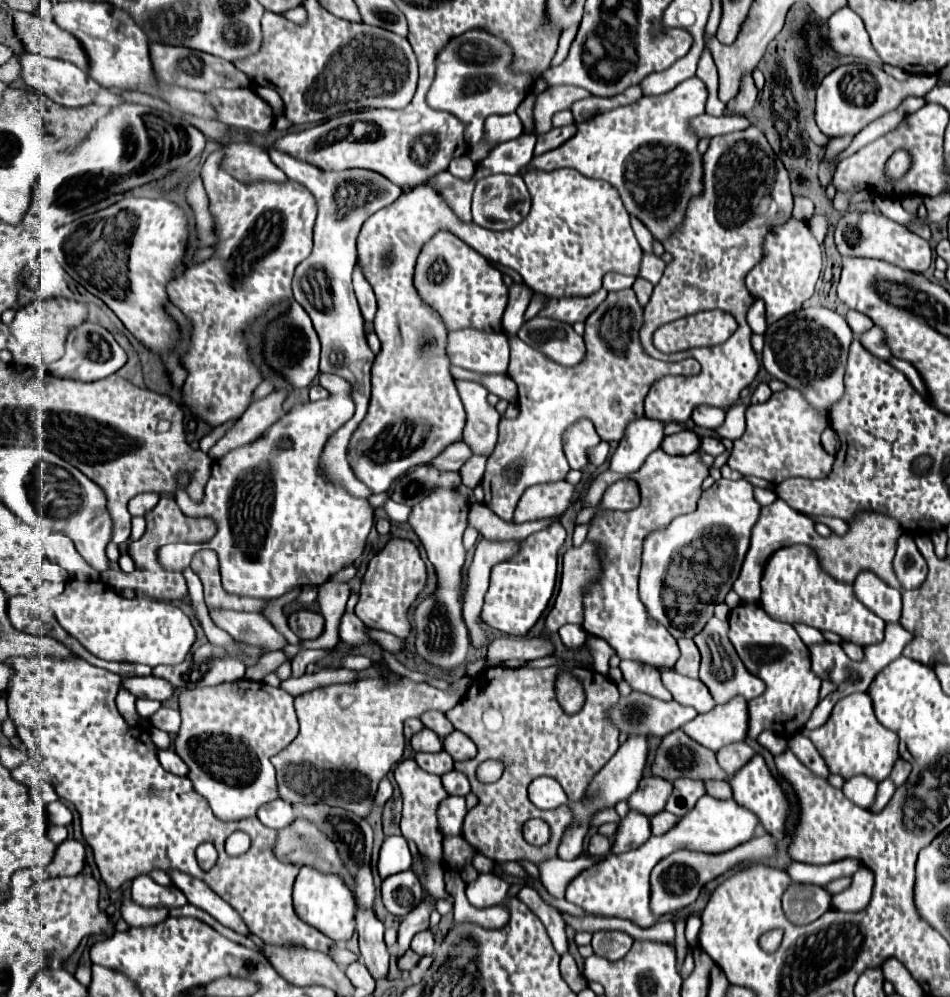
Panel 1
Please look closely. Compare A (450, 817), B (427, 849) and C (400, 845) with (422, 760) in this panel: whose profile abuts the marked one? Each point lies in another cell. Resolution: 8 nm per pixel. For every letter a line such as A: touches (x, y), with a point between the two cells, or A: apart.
A: apart
B: touches (425, 770)
C: apart

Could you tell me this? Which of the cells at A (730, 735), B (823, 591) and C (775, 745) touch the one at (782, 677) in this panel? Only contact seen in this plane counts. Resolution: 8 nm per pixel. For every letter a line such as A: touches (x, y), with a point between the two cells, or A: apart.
A: touches (747, 719)
B: touches (771, 616)
C: touches (773, 733)

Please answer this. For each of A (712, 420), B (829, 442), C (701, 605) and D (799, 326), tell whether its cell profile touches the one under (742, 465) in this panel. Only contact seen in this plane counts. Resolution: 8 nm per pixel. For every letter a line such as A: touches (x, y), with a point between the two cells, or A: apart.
A: apart
B: touches (822, 445)
C: touches (734, 479)
D: touches (807, 399)

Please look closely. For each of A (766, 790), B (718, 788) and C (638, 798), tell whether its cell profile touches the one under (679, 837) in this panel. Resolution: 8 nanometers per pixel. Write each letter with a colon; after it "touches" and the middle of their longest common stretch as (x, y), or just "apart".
A: touches (748, 810)
B: touches (717, 798)
C: apart

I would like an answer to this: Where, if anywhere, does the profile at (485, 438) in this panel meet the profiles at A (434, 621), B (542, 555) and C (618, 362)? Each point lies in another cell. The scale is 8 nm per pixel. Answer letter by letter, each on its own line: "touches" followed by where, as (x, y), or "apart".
A: apart
B: apart
C: touches (496, 439)

